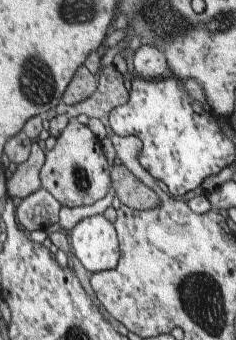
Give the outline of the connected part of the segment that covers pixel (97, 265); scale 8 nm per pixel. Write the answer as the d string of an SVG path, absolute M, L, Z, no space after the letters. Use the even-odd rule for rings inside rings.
M103 214L82 219L67 235L71 251L89 275L118 265L120 245L116 229Z

